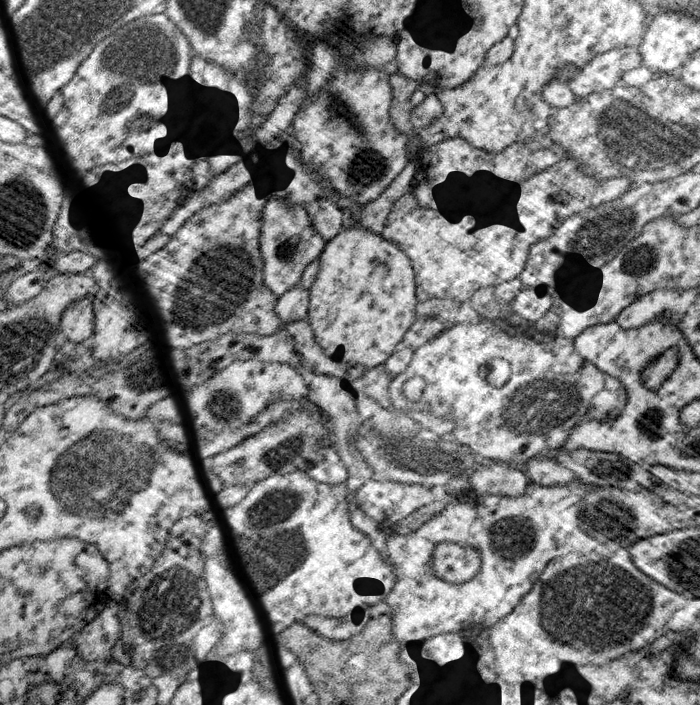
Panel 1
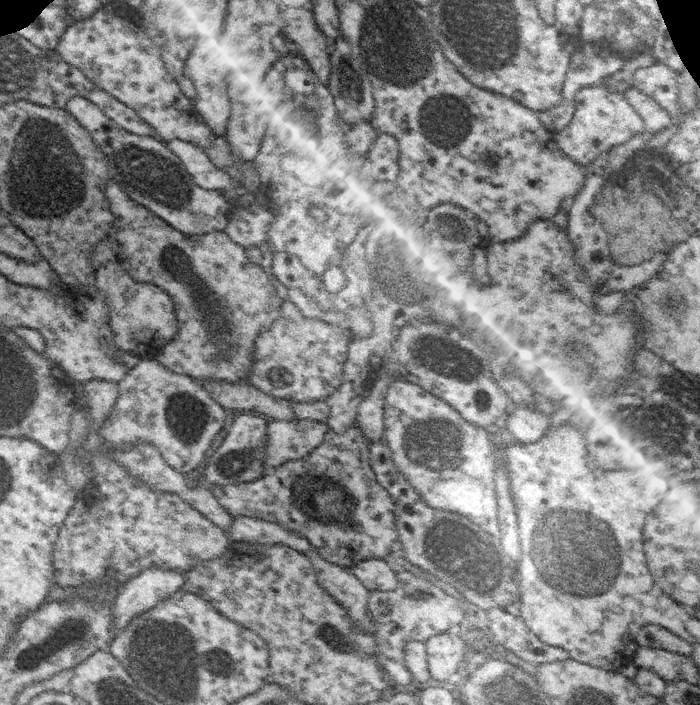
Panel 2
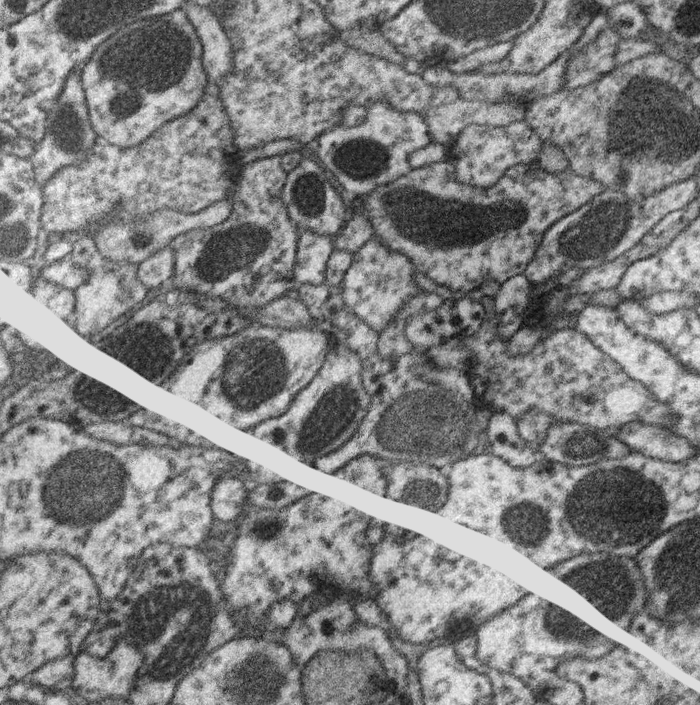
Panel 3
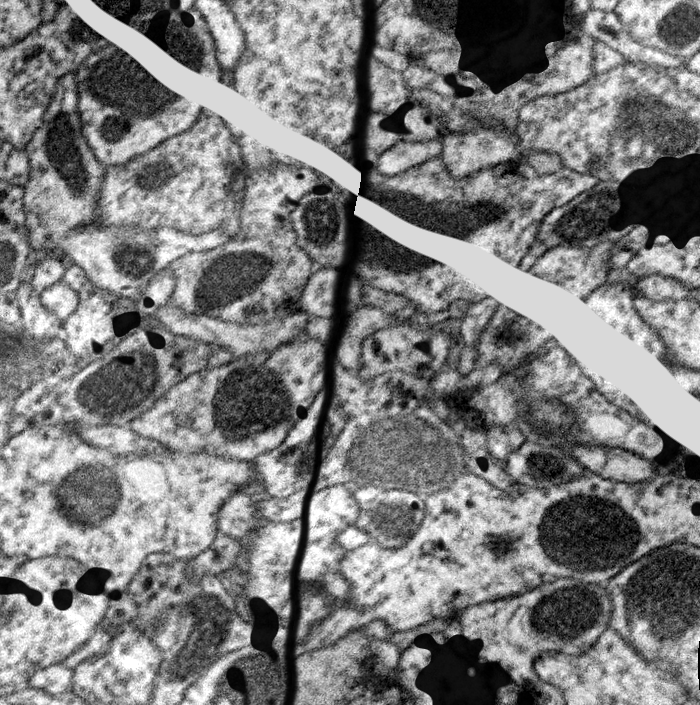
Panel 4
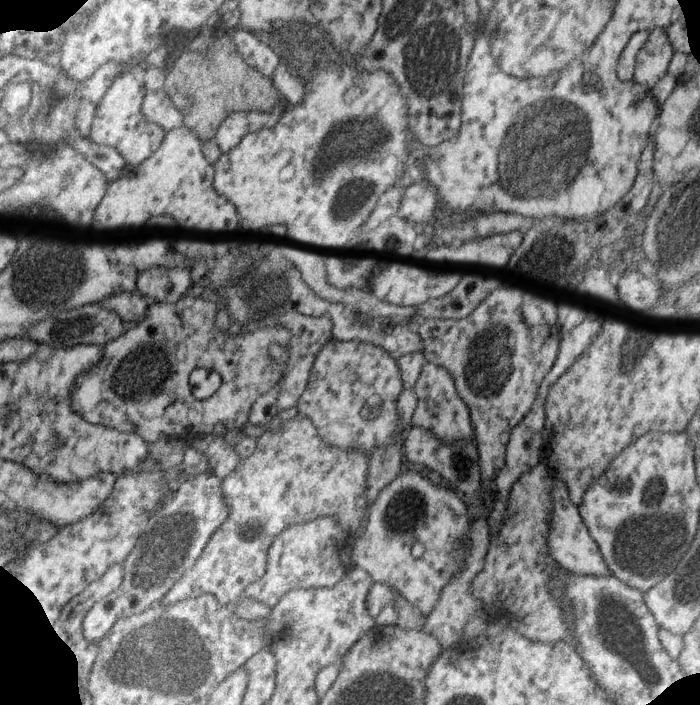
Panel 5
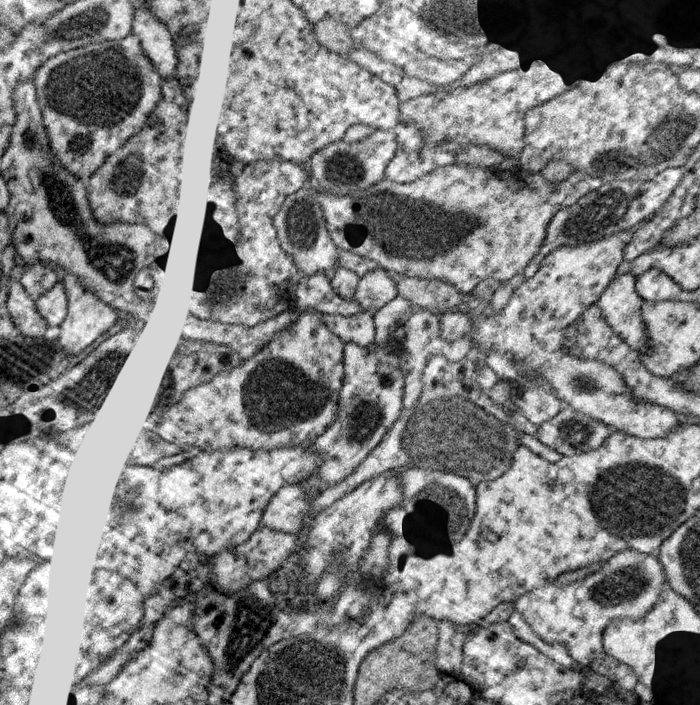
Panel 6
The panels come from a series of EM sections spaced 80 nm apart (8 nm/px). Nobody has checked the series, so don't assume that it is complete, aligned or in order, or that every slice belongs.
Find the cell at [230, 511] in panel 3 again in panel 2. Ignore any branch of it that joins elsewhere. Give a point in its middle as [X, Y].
[526, 423]

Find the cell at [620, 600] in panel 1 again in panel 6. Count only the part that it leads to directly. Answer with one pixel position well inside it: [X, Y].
[573, 616]

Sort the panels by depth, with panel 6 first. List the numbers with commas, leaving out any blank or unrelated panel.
6, 4, 3, 2, 5, 1

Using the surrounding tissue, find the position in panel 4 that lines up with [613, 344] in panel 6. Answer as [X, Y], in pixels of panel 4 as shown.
[581, 379]

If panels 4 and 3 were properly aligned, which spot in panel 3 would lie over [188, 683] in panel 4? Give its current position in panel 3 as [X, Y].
[182, 676]

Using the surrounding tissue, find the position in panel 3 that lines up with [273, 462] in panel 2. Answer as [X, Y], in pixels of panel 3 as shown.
[296, 220]

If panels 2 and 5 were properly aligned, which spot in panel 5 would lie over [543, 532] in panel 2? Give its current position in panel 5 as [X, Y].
[521, 186]

